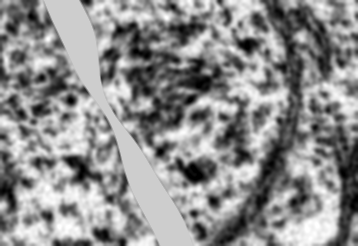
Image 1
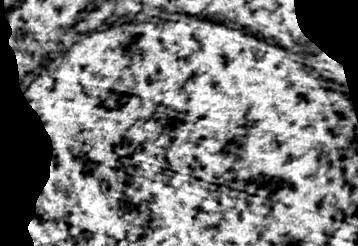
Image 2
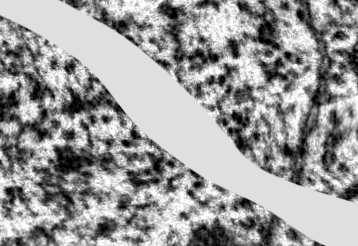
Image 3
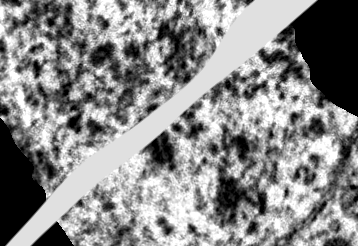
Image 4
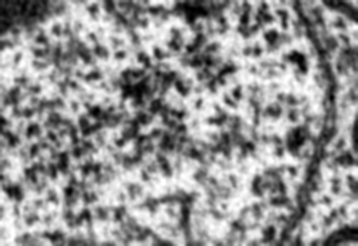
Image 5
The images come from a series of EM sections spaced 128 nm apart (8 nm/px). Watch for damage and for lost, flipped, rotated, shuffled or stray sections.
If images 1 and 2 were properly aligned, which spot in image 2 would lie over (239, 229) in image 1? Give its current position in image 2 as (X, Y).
(283, 61)

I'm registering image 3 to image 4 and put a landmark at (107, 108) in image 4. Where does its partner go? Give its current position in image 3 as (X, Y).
(124, 188)

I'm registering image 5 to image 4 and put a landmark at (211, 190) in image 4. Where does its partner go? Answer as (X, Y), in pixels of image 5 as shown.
(229, 142)

